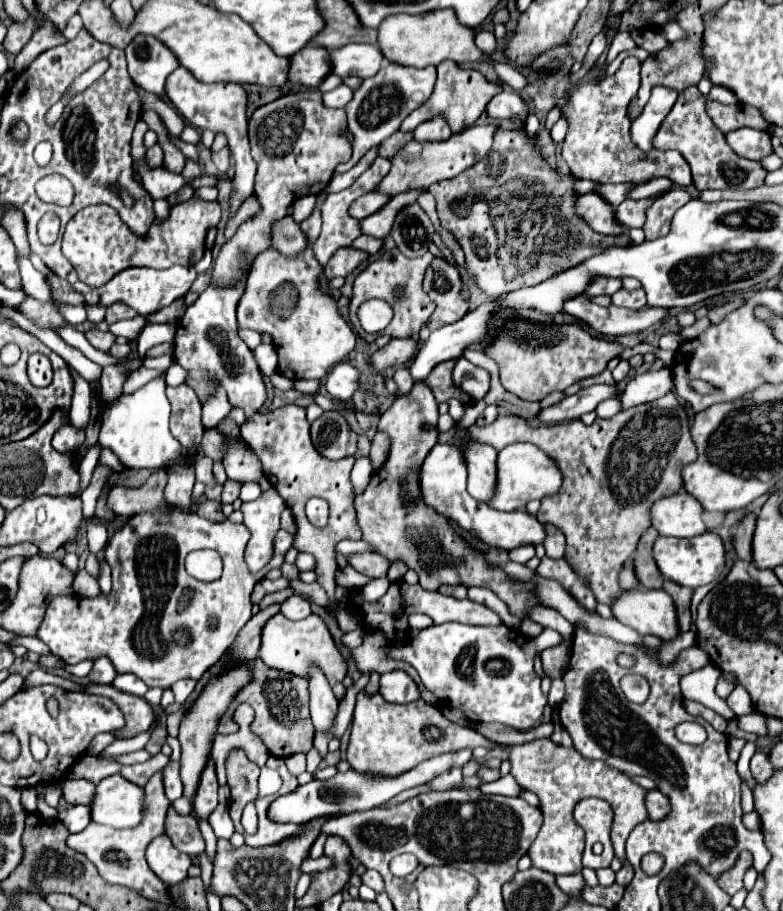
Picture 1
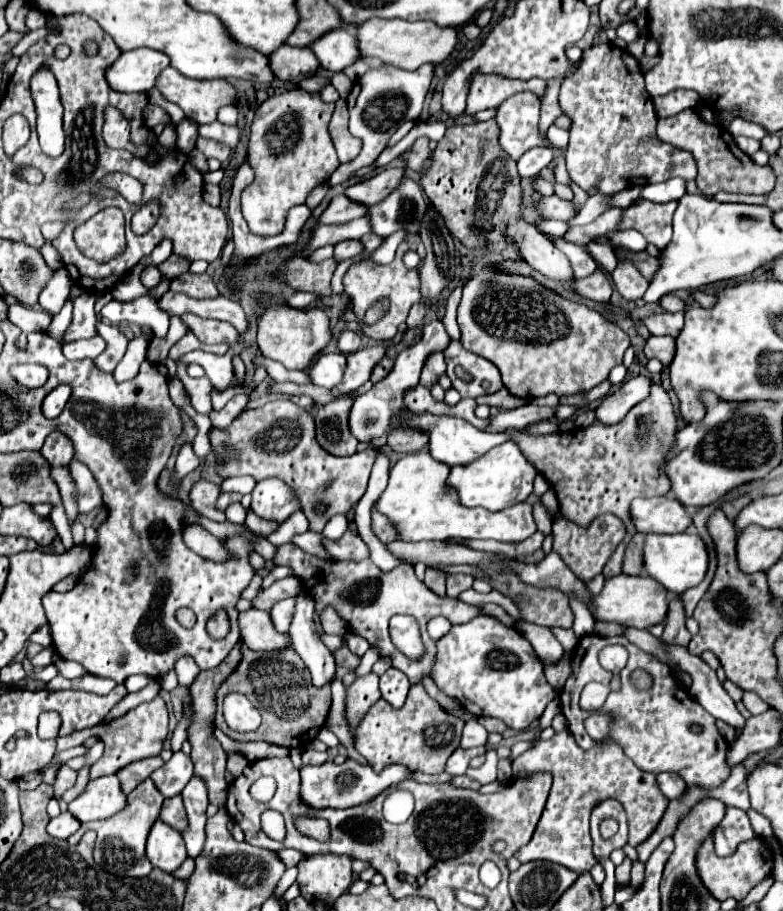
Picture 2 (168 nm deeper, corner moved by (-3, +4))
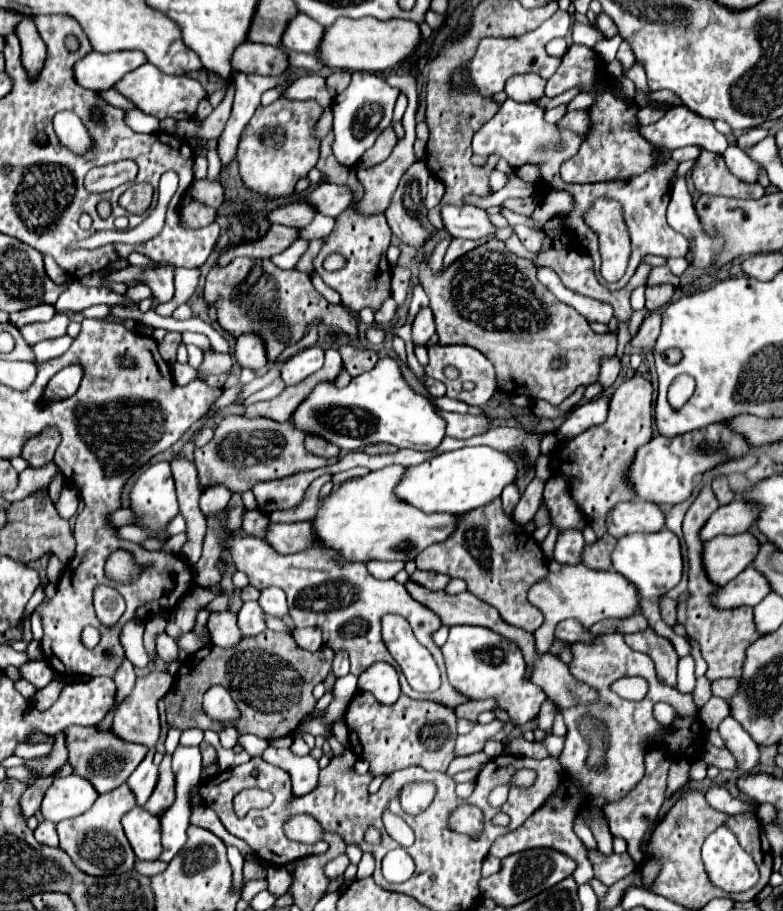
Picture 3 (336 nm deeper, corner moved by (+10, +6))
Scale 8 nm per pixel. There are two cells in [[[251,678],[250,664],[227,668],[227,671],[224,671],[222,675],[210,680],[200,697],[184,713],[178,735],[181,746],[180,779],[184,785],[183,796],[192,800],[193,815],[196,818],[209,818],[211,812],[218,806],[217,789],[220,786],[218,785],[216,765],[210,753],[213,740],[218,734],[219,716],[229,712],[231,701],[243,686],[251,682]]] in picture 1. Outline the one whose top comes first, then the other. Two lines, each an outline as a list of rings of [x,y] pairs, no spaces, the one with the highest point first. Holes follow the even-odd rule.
[[[240,664],[231,666],[222,675],[211,679],[209,684],[204,687],[202,694],[191,708],[184,713],[181,727],[179,729],[178,741],[181,746],[180,756],[180,779],[184,785],[183,796],[193,800],[199,779],[206,767],[207,758],[210,756],[213,740],[218,734],[219,716],[229,712],[230,704],[239,690],[251,682],[252,674],[250,664]]]
[[[208,756],[205,769],[199,779],[197,792],[192,800],[194,807],[194,816],[196,818],[209,818],[211,812],[218,806],[217,789],[218,777],[216,773],[216,765],[212,756]]]

